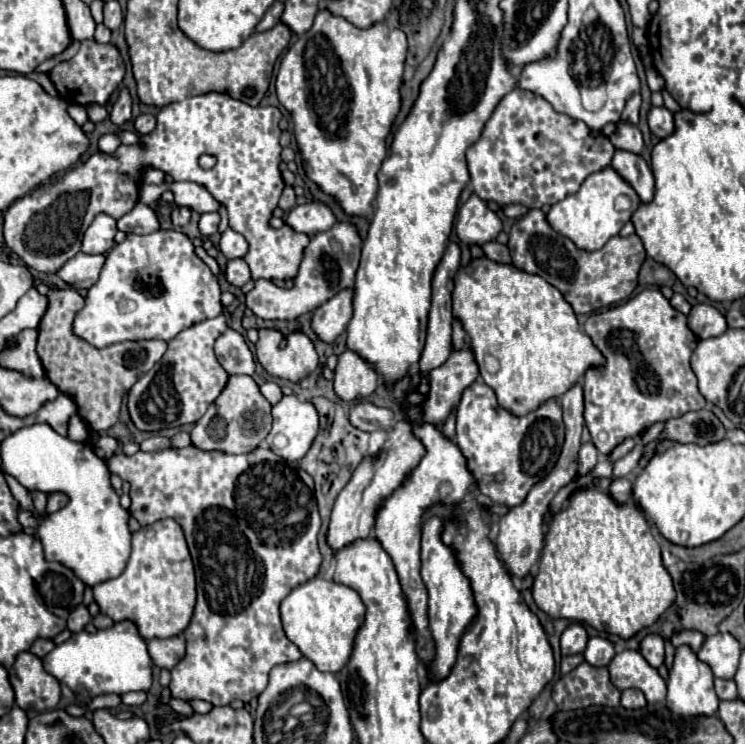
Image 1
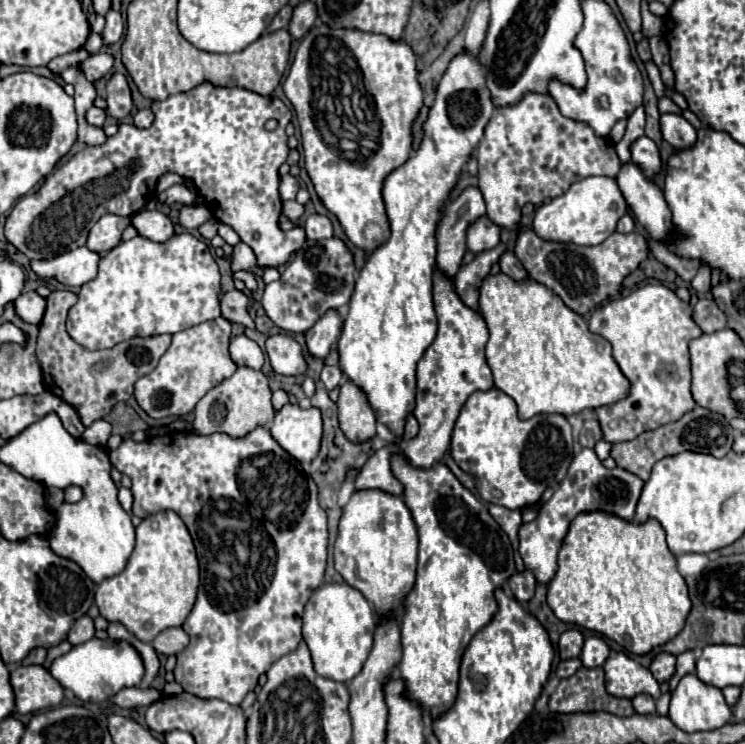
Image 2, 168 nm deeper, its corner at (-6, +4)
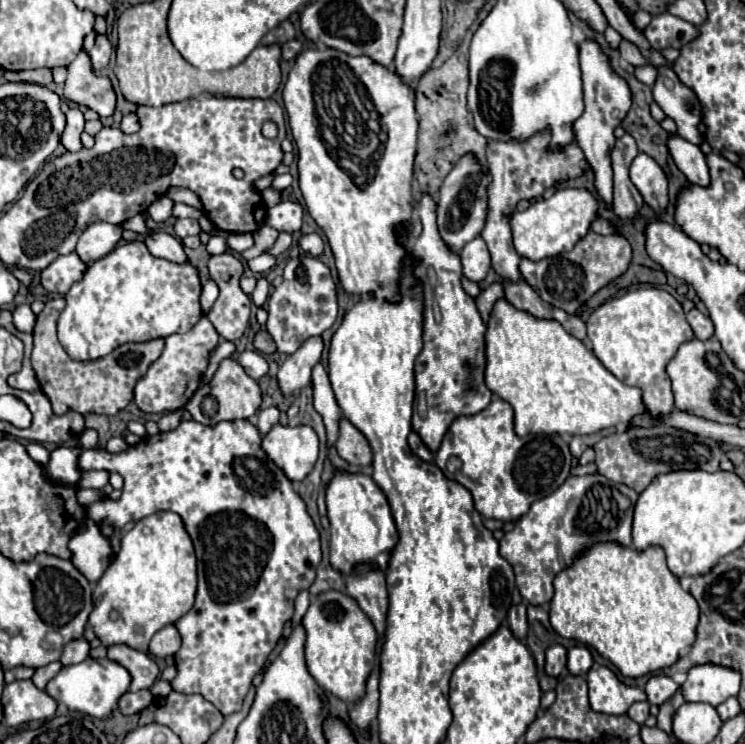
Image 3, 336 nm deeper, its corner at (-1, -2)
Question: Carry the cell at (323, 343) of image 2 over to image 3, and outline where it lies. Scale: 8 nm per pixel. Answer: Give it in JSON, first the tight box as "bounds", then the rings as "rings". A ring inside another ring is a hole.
{"bounds":[277,336,323,396],"rings":[[[313,336],[283,362],[277,372],[277,384],[283,396],[293,396],[311,382],[311,370],[319,362],[321,352],[323,340],[319,336]]]}

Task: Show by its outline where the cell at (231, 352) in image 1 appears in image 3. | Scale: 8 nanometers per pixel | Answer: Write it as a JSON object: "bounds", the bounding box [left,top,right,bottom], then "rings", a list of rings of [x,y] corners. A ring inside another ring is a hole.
{"bounds":[237,350,269,380],"rings":[[[245,350],[245,352],[241,352],[241,354],[237,356],[237,362],[245,368],[245,372],[247,372],[253,380],[259,380],[259,378],[265,376],[267,370],[269,370],[265,358],[263,358],[259,352],[249,352],[249,350]]]}

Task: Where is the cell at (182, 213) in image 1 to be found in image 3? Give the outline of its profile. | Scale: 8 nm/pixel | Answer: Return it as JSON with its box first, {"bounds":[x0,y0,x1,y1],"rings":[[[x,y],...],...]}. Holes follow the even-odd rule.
{"bounds":[175,218,201,238],"rings":[[[185,218],[185,220],[177,220],[177,222],[175,222],[175,234],[177,234],[179,238],[185,238],[185,236],[189,236],[189,234],[197,236],[199,232],[201,232],[199,222],[193,220],[193,218]]]}

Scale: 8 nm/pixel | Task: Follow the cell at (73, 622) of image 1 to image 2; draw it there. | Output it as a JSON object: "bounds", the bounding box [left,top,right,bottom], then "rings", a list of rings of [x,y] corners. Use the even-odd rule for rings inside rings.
{"bounds":[68,614,94,644],"rings":[[[84,614],[74,622],[74,626],[68,634],[68,640],[70,640],[70,644],[80,644],[80,642],[90,640],[92,636],[94,636],[94,620],[88,614]]]}

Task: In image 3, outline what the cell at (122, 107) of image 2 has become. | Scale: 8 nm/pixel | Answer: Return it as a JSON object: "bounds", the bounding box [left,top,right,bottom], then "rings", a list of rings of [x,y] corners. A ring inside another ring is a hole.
{"bounds":[65,50,115,116],"rings":[[[81,50],[77,58],[67,66],[65,98],[79,106],[95,110],[99,116],[113,116],[115,92],[107,76],[97,76],[91,70],[89,56]]]}

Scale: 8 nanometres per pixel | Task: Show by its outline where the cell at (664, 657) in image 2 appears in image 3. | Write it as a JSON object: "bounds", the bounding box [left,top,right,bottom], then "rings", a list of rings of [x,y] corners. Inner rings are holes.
{"bounds":[645,676,679,706],"rings":[[[653,676],[645,686],[647,700],[655,706],[667,702],[677,690],[679,690],[679,686],[669,676]]]}

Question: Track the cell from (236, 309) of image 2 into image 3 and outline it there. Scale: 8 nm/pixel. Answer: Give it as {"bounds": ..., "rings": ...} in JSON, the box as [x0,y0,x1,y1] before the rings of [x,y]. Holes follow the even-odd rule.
{"bounds":[207,252,251,340],"rings":[[[233,252],[215,254],[209,258],[209,274],[211,274],[211,280],[215,280],[219,286],[219,298],[215,300],[207,318],[211,320],[211,324],[215,326],[215,330],[221,338],[237,340],[243,336],[243,332],[249,324],[249,314],[251,314],[251,298],[239,286],[239,280],[243,276],[243,262]]]}

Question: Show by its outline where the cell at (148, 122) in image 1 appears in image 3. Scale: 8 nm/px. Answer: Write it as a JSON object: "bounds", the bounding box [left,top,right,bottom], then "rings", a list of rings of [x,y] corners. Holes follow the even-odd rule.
{"bounds":[121,114,139,134],"rings":[[[127,114],[127,116],[123,116],[123,120],[121,120],[121,130],[123,130],[125,134],[133,134],[133,132],[137,132],[137,130],[139,130],[137,114]]]}

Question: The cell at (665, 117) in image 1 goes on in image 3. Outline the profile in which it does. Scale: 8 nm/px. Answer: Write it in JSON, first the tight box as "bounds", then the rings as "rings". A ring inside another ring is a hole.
{"bounds":[669,136,711,186],"rings":[[[681,136],[669,138],[669,152],[677,164],[677,168],[687,176],[687,180],[695,186],[707,186],[711,182],[709,166],[705,162],[705,154],[699,146],[683,140]]]}

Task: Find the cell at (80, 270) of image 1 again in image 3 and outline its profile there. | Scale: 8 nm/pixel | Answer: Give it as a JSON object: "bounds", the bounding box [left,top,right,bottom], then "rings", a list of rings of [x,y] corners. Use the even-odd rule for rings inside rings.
{"bounds":[41,252,87,294],"rings":[[[73,252],[67,256],[59,256],[41,272],[41,284],[51,294],[67,294],[69,288],[83,278],[87,266]]]}

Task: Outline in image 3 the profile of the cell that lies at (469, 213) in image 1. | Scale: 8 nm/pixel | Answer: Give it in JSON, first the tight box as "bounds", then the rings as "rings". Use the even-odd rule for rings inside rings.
{"bounds":[459,236,491,282],"rings":[[[477,236],[475,240],[467,242],[463,246],[463,250],[459,252],[461,262],[463,262],[463,274],[465,278],[473,280],[473,282],[483,282],[489,266],[491,266],[491,258],[489,258],[489,250],[487,244],[481,236]]]}

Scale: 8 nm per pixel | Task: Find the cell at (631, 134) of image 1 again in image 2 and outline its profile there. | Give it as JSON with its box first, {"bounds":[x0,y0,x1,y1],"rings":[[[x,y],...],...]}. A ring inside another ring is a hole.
{"bounds":[632,136,662,178],"rings":[[[640,136],[636,142],[632,142],[632,162],[638,164],[652,178],[662,164],[658,146],[648,136]]]}

